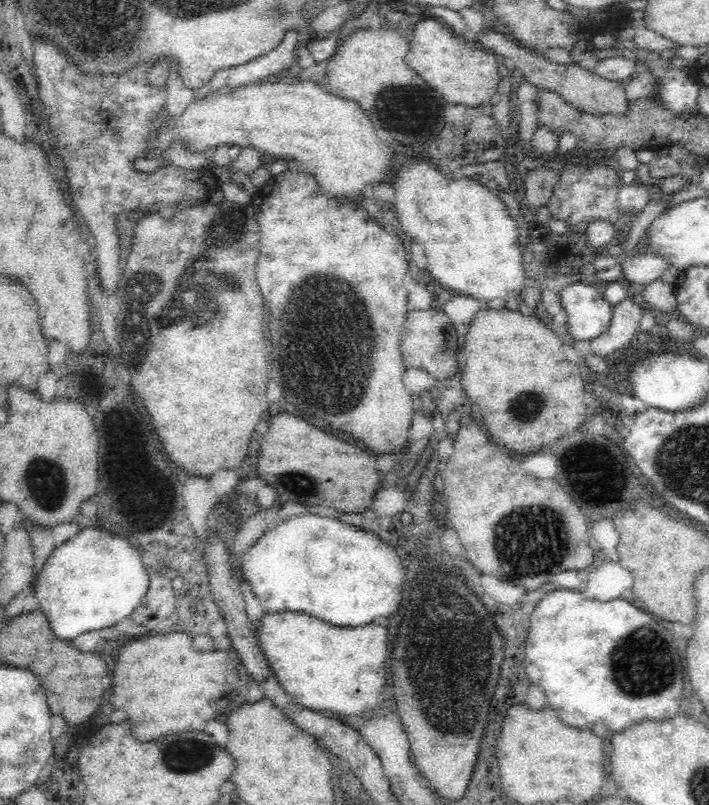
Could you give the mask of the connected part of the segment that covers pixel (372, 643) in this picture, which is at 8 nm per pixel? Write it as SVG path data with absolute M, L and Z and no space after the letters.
M264 611L253 624L255 639L264 655L272 674L292 702L312 710L322 709L330 713L354 716L370 709L380 708L386 696L386 652L388 634L384 626L370 621L361 625L333 625L325 620L300 611Z

